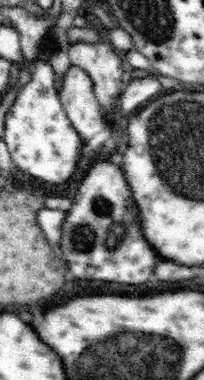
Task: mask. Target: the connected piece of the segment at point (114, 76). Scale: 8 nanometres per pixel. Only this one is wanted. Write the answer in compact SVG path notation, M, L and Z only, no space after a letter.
M109 41L71 44L68 48L71 64L85 70L93 81L93 92L105 113L115 108L115 98L123 92L122 54Z

